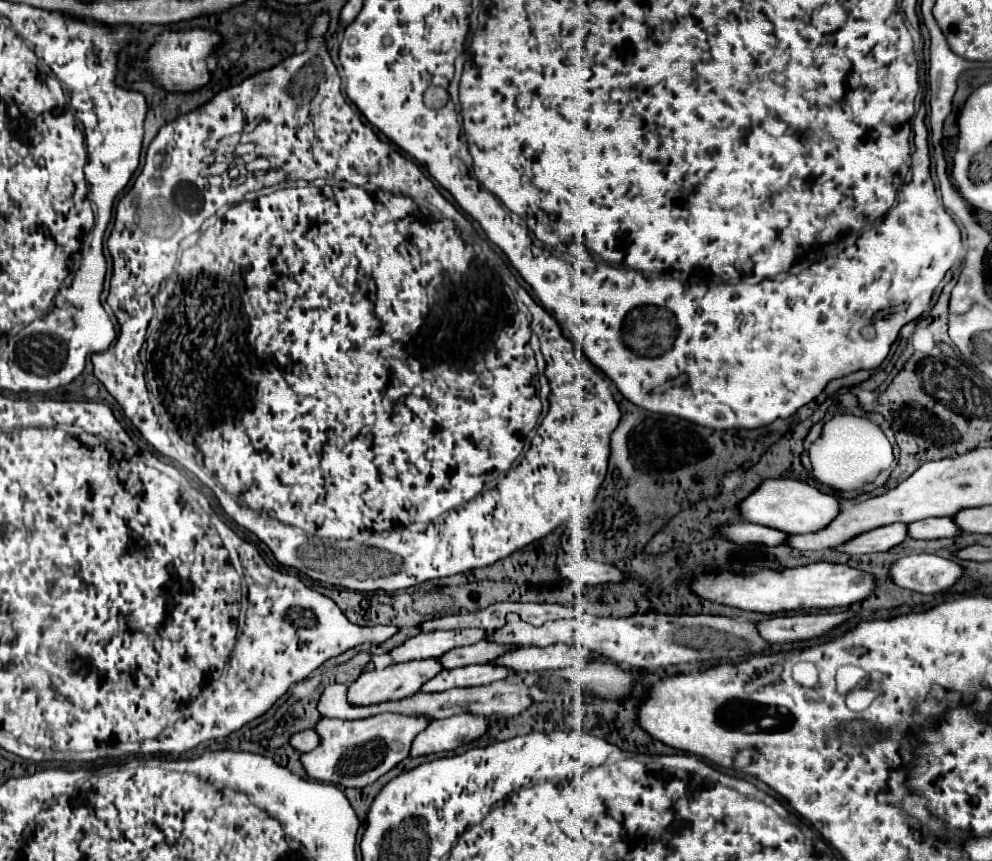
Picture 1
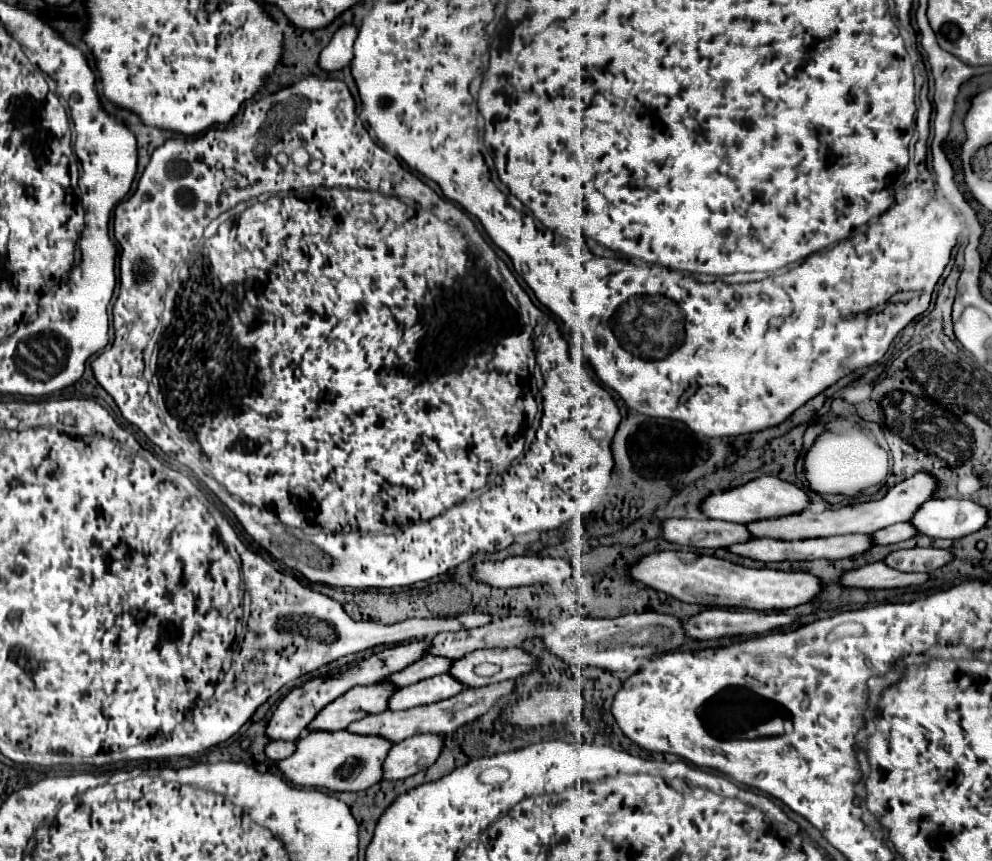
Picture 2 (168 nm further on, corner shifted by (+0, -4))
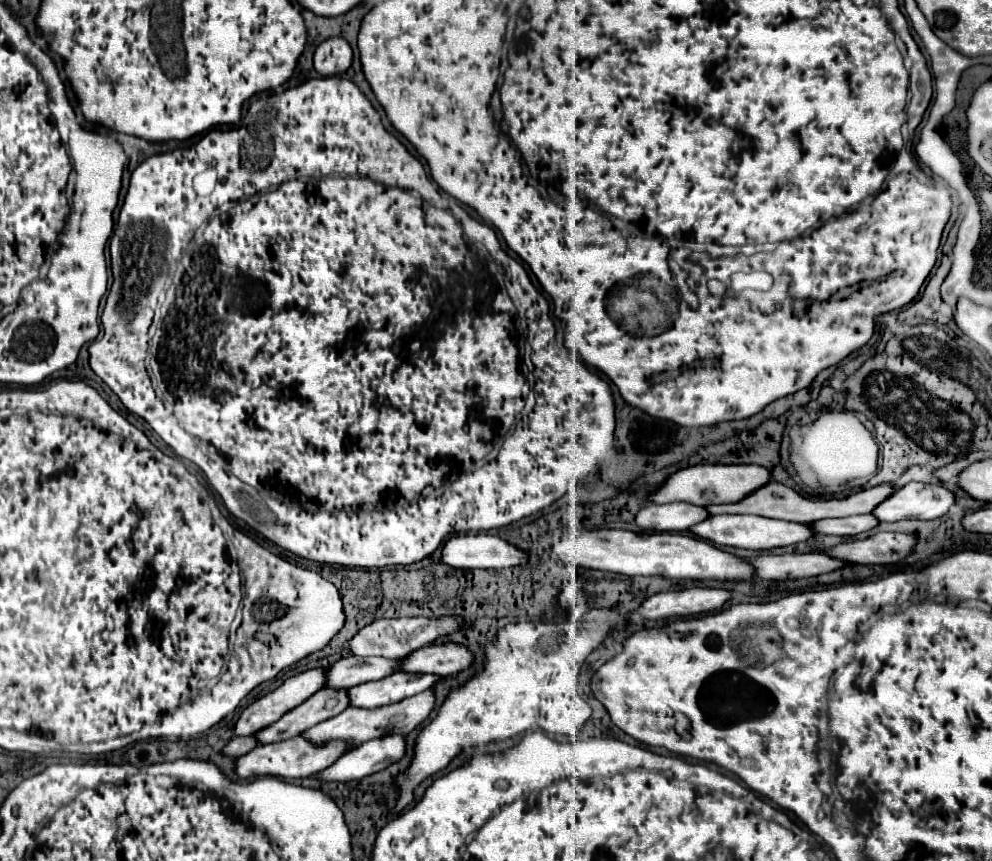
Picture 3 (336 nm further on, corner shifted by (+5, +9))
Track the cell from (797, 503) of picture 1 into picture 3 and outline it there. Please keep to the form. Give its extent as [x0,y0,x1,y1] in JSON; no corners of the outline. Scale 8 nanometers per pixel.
[649,465,771,505]

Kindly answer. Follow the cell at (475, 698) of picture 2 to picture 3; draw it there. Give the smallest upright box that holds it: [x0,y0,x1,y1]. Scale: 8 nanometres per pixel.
[303,689,437,745]

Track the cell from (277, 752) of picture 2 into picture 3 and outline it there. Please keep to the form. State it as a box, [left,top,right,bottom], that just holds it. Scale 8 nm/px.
[223,735,259,757]

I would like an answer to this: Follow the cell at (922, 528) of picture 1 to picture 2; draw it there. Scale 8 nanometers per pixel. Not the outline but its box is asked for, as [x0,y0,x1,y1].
[872,522,916,544]

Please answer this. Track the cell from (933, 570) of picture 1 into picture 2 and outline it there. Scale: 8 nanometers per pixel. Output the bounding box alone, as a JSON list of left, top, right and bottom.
[838,562,928,588]

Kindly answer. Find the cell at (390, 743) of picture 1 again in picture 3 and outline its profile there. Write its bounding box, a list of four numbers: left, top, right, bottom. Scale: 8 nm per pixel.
[237,735,353,779]

